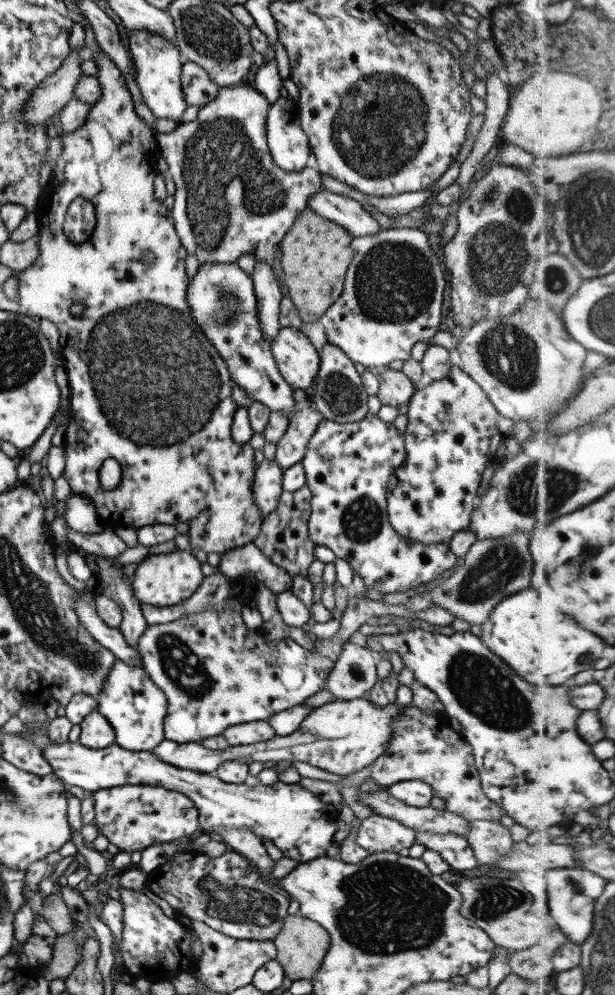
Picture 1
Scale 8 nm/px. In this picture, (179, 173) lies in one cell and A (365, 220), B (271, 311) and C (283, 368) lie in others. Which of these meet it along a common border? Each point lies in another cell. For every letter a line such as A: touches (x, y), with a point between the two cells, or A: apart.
A: touches (309, 195)
B: touches (264, 261)
C: apart

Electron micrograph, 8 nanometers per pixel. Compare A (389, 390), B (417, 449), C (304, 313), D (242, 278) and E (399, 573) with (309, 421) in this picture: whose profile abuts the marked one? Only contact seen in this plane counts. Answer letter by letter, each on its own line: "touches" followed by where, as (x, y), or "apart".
A: apart
B: apart
C: apart
D: touches (286, 428)
E: touches (308, 439)

